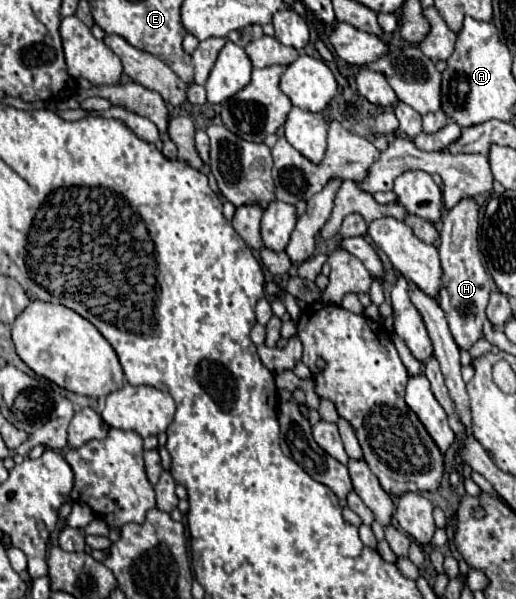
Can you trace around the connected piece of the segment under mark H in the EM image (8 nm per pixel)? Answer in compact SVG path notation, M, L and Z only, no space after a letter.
M464 199L444 213L438 251L442 263L442 289L438 305L446 315L456 345L460 349L470 349L482 337L482 323L486 319L486 305L490 297L490 277L480 263L478 205L474 199Z

